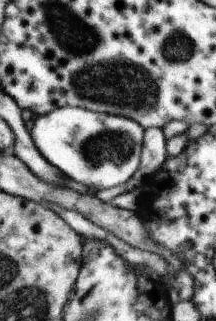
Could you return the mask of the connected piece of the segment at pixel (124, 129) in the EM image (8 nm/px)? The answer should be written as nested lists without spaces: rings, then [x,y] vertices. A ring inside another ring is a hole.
[[[70,106],[34,118],[34,125],[29,133],[36,149],[48,160],[48,163],[78,183],[87,187],[94,185],[96,191],[114,188],[128,181],[140,167],[145,129],[133,119]]]

